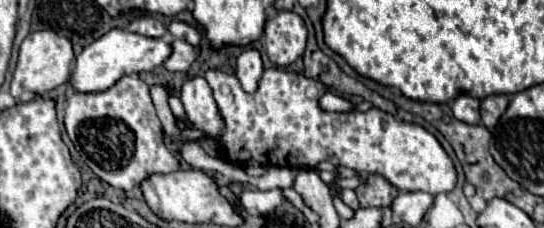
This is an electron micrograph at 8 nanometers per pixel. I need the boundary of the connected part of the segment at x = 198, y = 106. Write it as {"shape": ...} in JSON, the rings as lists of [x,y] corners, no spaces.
{"shape":[[[192,76],[182,86],[180,96],[186,116],[196,130],[200,130],[206,138],[218,140],[224,130],[224,120],[220,110],[212,98],[212,90],[202,76]]]}

